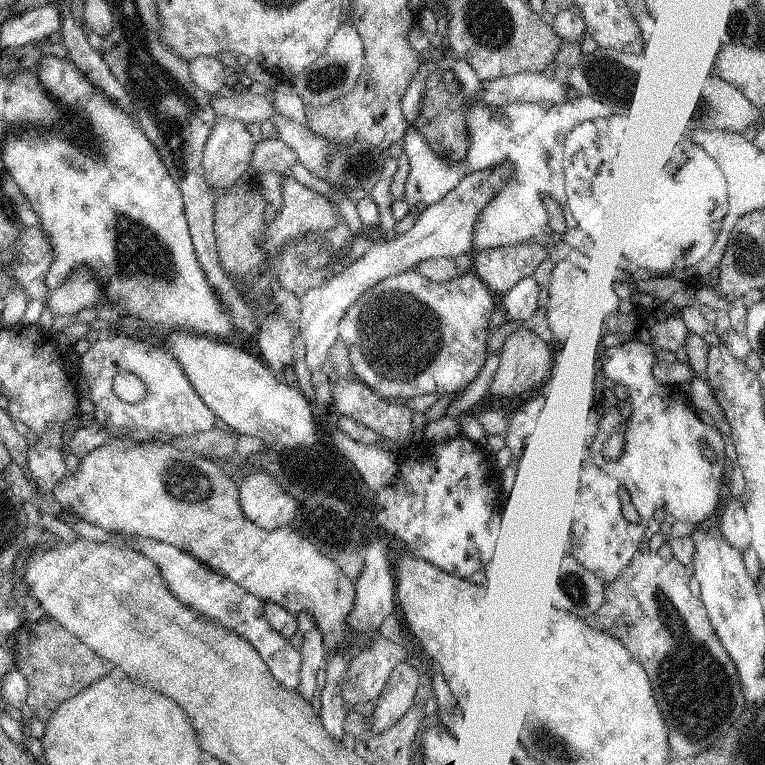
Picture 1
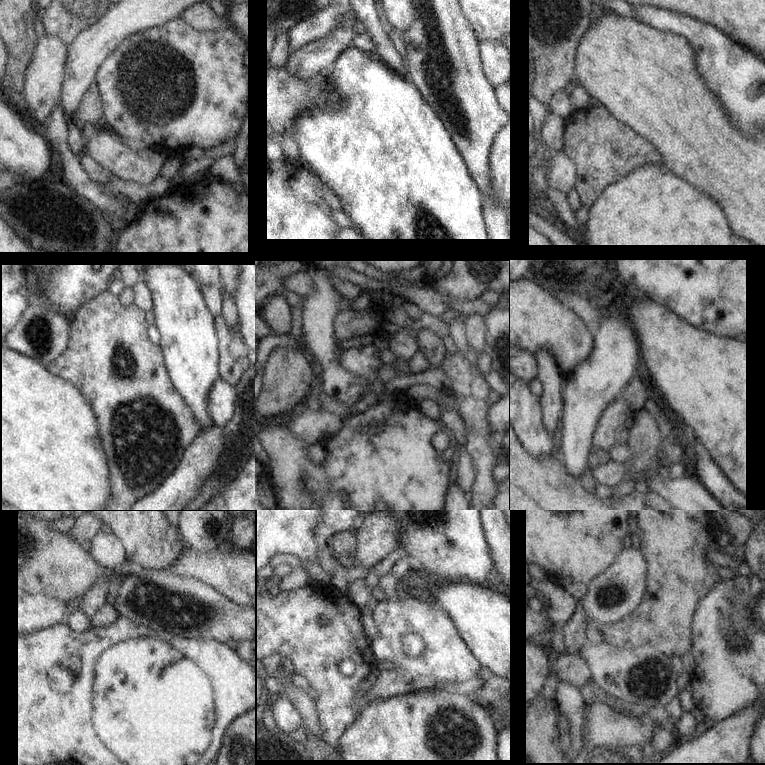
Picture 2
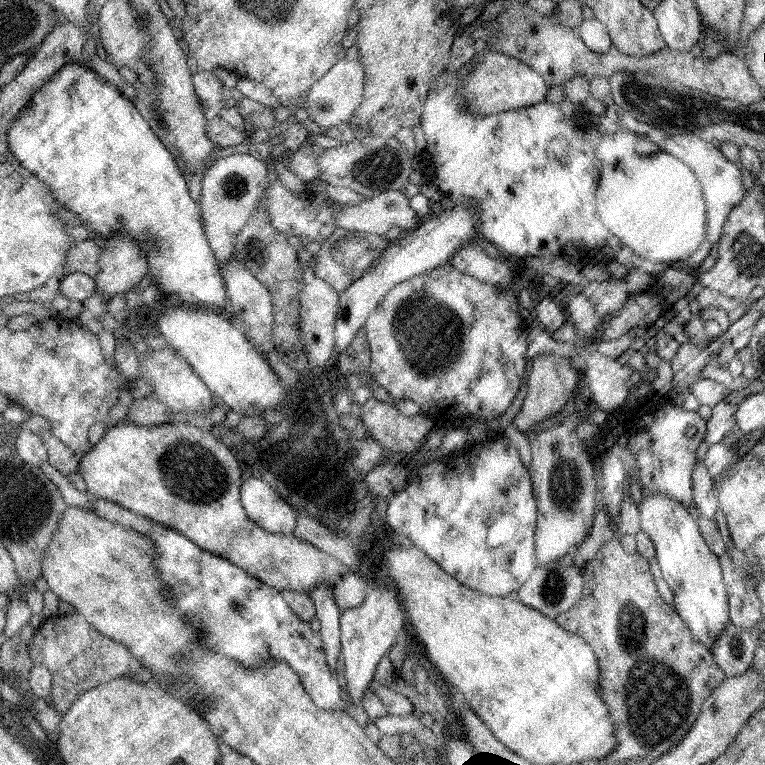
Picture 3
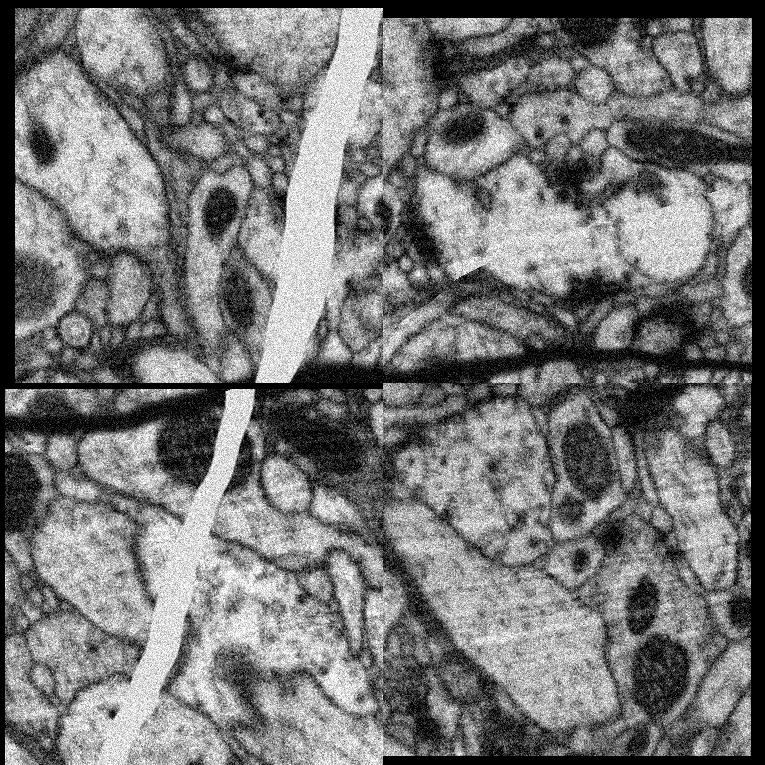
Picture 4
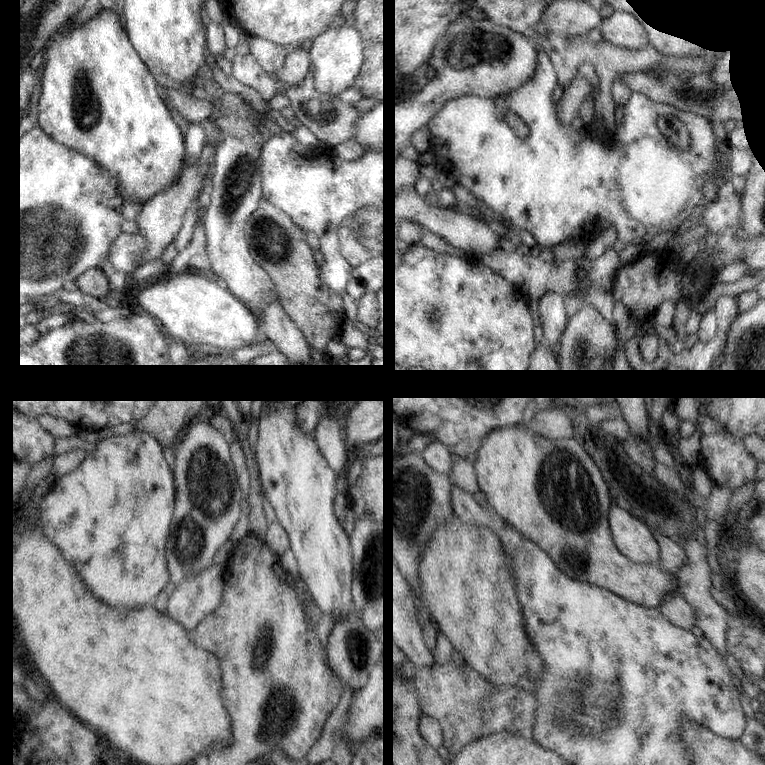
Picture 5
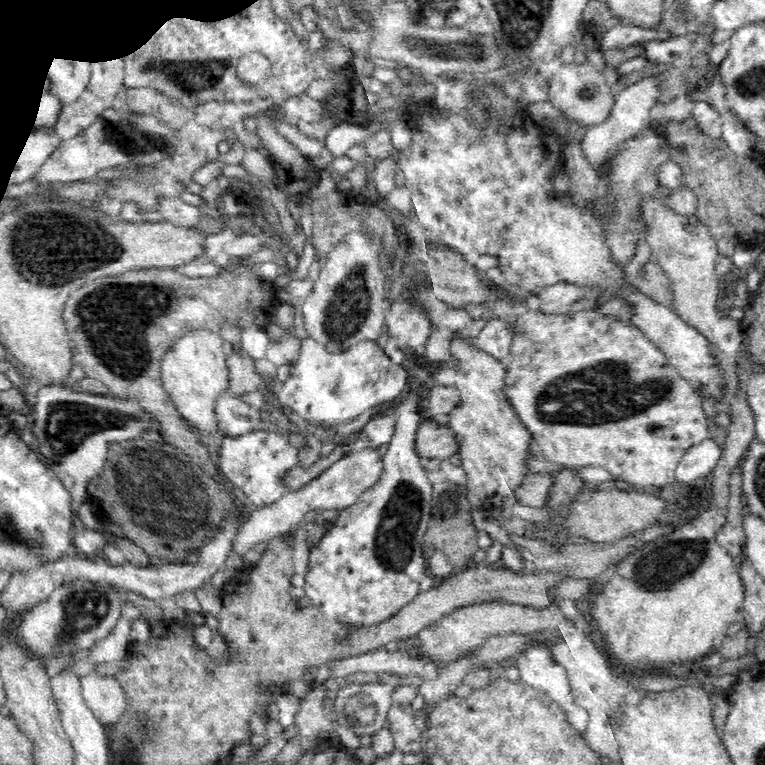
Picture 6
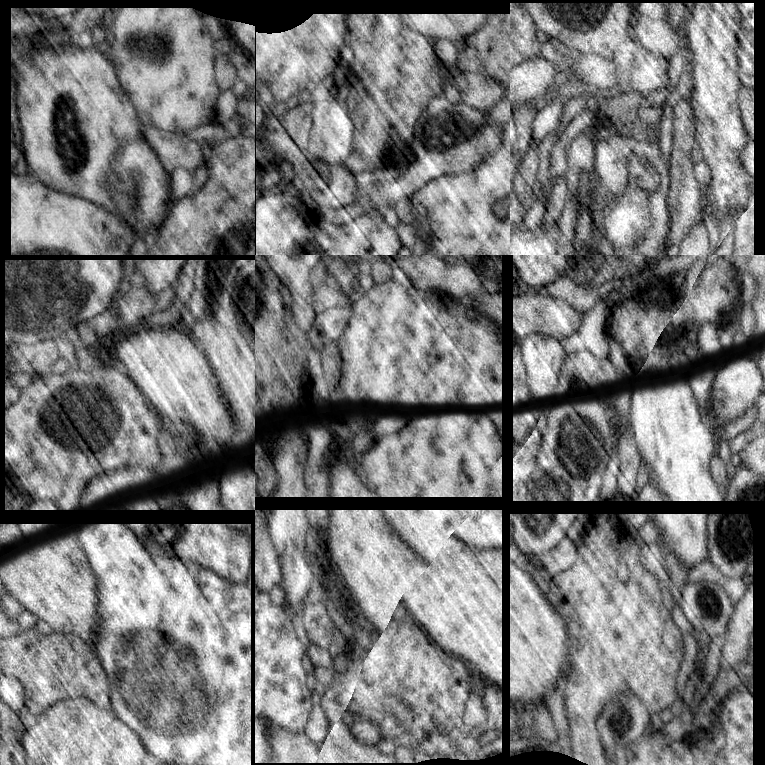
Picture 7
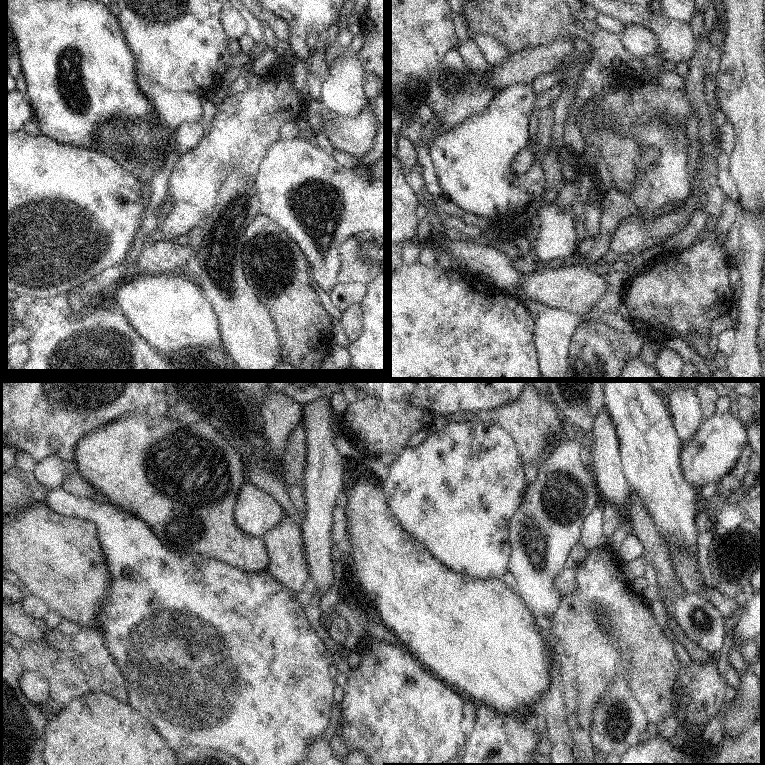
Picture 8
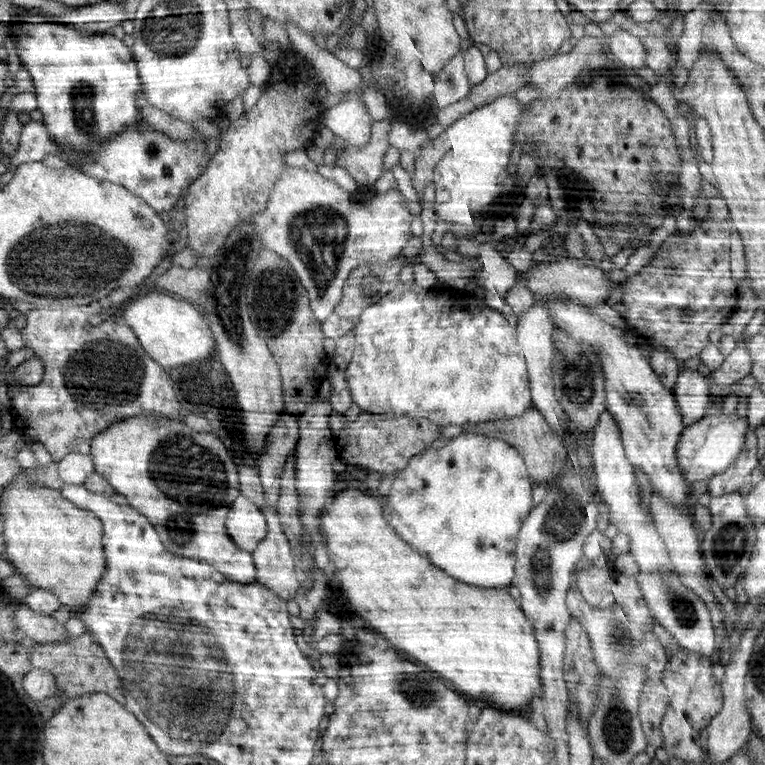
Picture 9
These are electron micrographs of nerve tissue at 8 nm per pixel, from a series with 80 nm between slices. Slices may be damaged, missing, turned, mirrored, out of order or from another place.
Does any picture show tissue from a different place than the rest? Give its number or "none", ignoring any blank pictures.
6

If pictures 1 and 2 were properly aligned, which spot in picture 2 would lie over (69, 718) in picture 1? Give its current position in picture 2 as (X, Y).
(617, 203)

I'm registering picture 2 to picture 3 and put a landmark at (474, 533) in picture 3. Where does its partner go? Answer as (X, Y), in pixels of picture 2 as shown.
(703, 273)

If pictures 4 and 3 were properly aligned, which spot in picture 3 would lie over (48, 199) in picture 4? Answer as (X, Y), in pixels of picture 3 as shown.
(56, 175)

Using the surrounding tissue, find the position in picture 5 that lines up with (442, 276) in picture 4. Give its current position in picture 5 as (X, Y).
(466, 199)

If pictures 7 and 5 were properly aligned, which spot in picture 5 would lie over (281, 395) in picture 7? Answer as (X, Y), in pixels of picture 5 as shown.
(313, 319)

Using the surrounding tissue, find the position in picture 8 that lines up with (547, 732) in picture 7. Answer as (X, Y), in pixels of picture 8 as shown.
(546, 754)

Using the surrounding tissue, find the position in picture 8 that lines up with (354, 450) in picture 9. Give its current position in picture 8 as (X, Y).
(362, 432)

